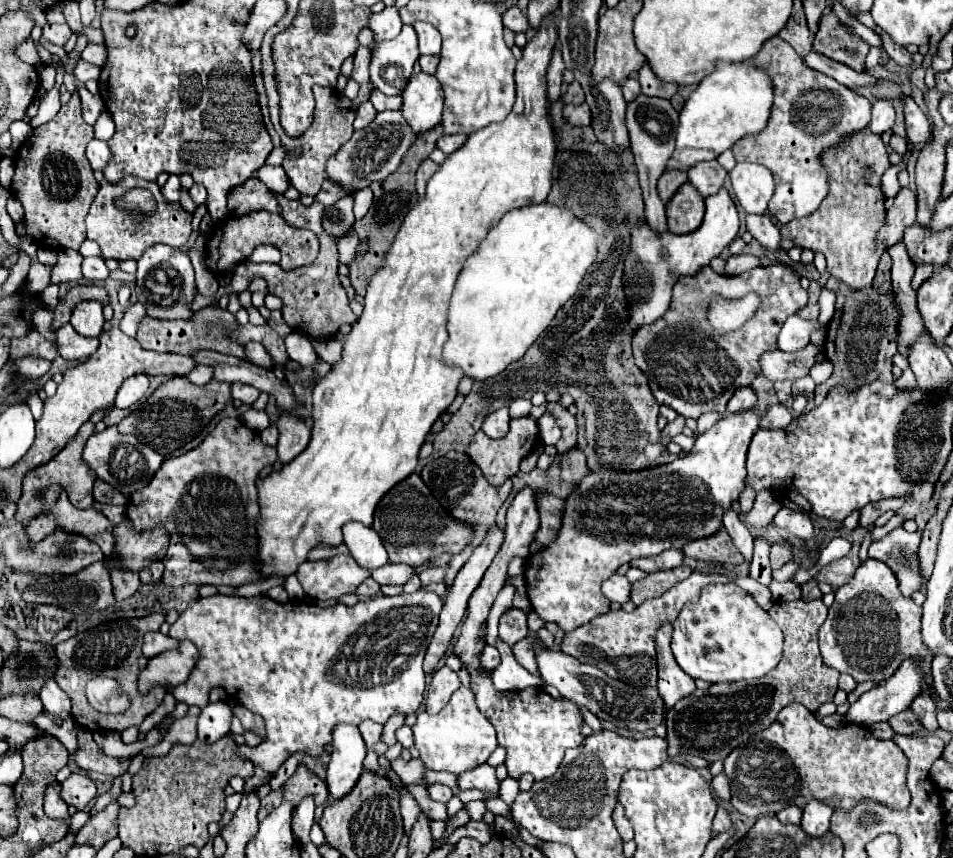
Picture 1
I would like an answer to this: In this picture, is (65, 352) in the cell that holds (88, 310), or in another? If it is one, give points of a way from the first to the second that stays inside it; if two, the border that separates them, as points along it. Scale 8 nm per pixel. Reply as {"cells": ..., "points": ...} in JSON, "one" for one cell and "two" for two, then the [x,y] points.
{"cells":"two","points":[[68,321],[74,327],[74,330],[78,334],[80,334],[80,336],[85,336],[86,338],[99,337]]}

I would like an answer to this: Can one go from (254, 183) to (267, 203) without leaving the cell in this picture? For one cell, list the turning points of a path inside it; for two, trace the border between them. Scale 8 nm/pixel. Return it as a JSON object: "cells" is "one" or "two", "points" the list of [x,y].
{"cells":"one","points":[[260,192]]}

